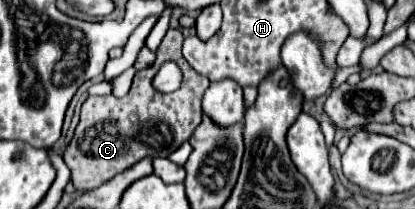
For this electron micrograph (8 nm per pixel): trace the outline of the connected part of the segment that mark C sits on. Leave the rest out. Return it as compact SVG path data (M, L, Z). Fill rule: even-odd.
M168 29L154 65L136 71L130 91L124 97L88 97L80 111L80 123L74 131L72 141L62 153L68 169L72 171L72 185L78 191L98 187L112 175L132 167L144 157L168 157L184 141L190 139L194 129L202 121L202 99L210 81L196 73L182 59L184 35L180 29ZM174 61L182 71L182 85L174 93L160 93L154 89L152 79L162 63Z

